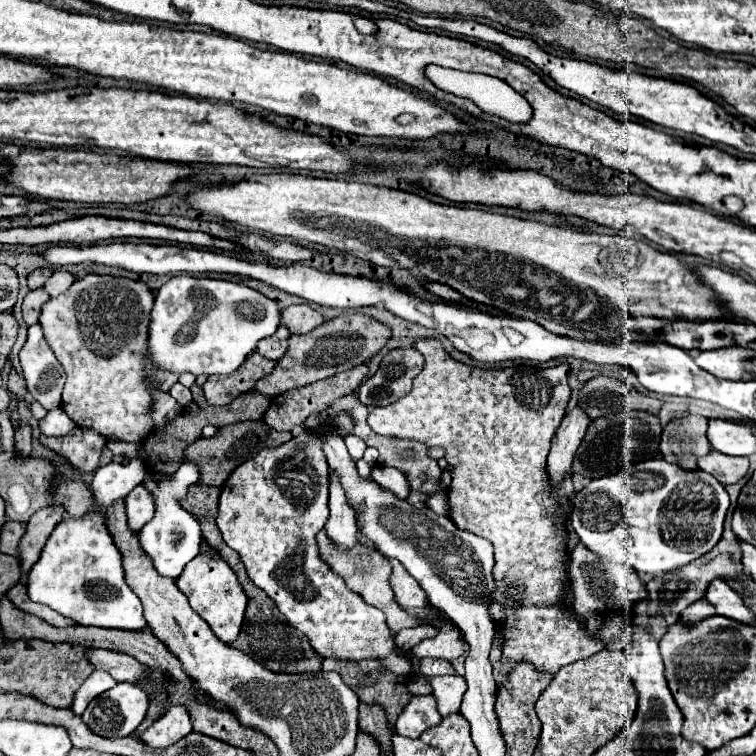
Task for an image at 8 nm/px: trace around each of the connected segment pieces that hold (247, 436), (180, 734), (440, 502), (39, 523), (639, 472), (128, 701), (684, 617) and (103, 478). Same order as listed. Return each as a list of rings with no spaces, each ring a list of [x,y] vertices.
[[[263,420],[239,422],[239,424],[231,424],[227,428],[219,428],[219,432],[213,438],[201,438],[195,444],[191,444],[191,448],[187,448],[185,462],[195,462],[201,468],[199,482],[211,484],[211,486],[221,486],[239,464],[243,464],[245,460],[249,460],[263,448],[277,448],[277,446],[289,442],[291,438],[293,438],[291,432],[277,432],[277,430],[269,428]]]
[[[173,706],[163,718],[139,734],[139,740],[151,748],[167,748],[191,732],[191,720],[183,706]]]
[[[437,492],[429,498],[429,508],[437,514],[449,516],[449,504],[447,504],[447,492]]]
[[[43,508],[39,512],[35,512],[35,516],[31,516],[31,520],[27,522],[25,534],[19,542],[19,562],[21,562],[21,584],[25,584],[27,572],[31,570],[31,566],[37,562],[43,544],[47,542],[49,534],[53,532],[53,528],[61,522],[63,516],[63,508]]]
[[[649,458],[627,466],[617,474],[591,480],[581,492],[575,494],[569,522],[579,540],[603,560],[627,562],[639,574],[661,576],[711,552],[713,546],[721,540],[727,510],[729,494],[711,474],[703,470],[683,470],[681,466],[663,458]]]
[[[117,684],[111,690],[99,694],[95,700],[91,700],[81,718],[89,726],[89,730],[95,732],[97,736],[125,738],[131,736],[137,730],[137,726],[143,722],[147,708],[149,708],[149,698],[141,688],[135,688],[135,684]]]
[[[699,600],[695,604],[691,604],[679,618],[679,624],[683,626],[695,626],[705,618],[715,616],[715,608],[711,608],[711,604],[707,604],[707,600]]]
[[[131,459],[128,465],[111,462],[96,469],[91,488],[99,504],[109,506],[115,498],[127,496],[129,490],[141,484],[145,474],[145,466],[139,459]]]

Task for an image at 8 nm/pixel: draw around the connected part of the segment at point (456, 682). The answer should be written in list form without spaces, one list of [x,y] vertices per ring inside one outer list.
[[[433,676],[429,678],[429,684],[433,686],[433,696],[437,700],[437,708],[441,718],[459,712],[461,698],[467,690],[467,682],[463,676]]]

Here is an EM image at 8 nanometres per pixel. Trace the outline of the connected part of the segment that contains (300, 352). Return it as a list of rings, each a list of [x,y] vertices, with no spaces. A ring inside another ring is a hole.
[[[341,314],[333,320],[327,320],[319,328],[311,330],[309,334],[293,334],[289,340],[287,354],[277,362],[275,370],[259,380],[257,392],[267,394],[269,398],[277,396],[279,392],[299,388],[323,378],[329,378],[337,372],[351,370],[359,364],[365,364],[369,358],[373,358],[391,338],[391,328],[373,316],[367,314]]]

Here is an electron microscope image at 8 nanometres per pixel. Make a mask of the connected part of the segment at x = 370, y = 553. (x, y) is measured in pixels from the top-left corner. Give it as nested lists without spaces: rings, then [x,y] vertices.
[[[321,530],[317,534],[317,542],[319,542],[319,554],[321,558],[333,568],[335,574],[343,576],[343,580],[347,582],[347,586],[361,594],[361,598],[375,606],[375,608],[381,608],[381,612],[387,616],[387,626],[393,634],[397,634],[399,630],[403,628],[411,628],[411,626],[421,626],[423,622],[407,616],[407,612],[403,612],[399,608],[399,604],[395,604],[395,598],[393,598],[393,592],[391,592],[391,586],[389,586],[389,576],[391,576],[391,562],[389,558],[385,558],[373,544],[355,544],[353,548],[345,548],[345,550],[339,550],[331,538],[327,536],[325,530]]]

